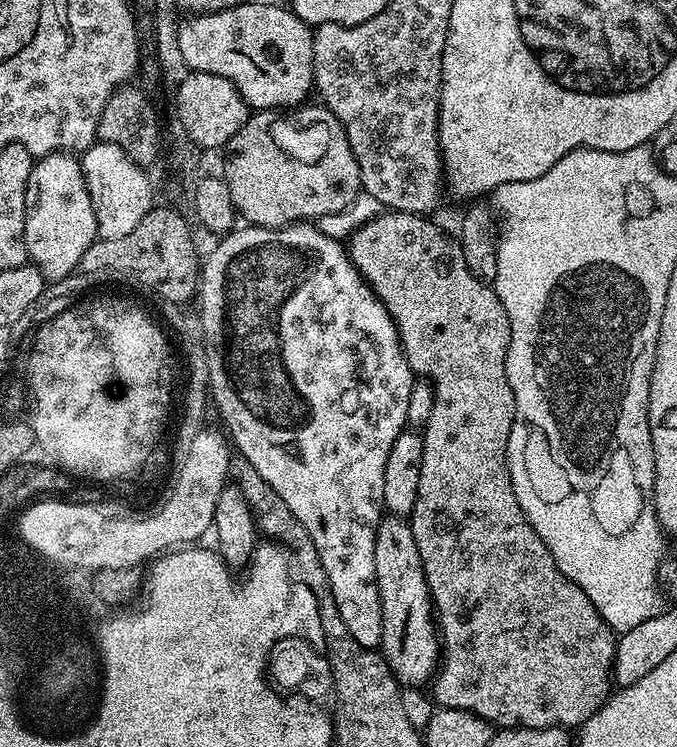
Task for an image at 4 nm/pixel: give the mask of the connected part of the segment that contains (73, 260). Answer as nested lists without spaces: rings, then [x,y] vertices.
[[[52,152],[33,163],[26,190],[24,241],[28,259],[49,281],[80,268],[80,260],[98,239],[96,211],[86,186],[84,165],[73,153]]]

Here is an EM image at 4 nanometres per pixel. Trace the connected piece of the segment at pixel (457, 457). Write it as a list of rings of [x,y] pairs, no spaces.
[[[381,211],[379,216],[366,222],[353,232],[346,244],[348,257],[352,265],[359,270],[366,283],[372,287],[372,292],[392,315],[392,321],[400,335],[400,345],[406,354],[406,362],[410,362],[413,373],[432,384],[433,413],[422,428],[424,449],[422,450],[422,478],[418,478],[418,502],[414,502],[414,510],[410,517],[414,542],[418,546],[418,554],[422,558],[422,570],[428,583],[428,593],[432,595],[434,619],[438,625],[438,635],[442,645],[442,655],[438,671],[431,681],[430,696],[439,707],[466,710],[497,729],[501,728],[566,728],[579,729],[593,714],[601,711],[609,699],[608,684],[613,683],[613,664],[617,643],[617,633],[598,614],[594,602],[586,598],[586,594],[554,562],[550,550],[546,550],[546,542],[538,538],[538,534],[530,526],[522,506],[512,489],[512,475],[508,469],[508,439],[512,423],[516,417],[514,406],[514,390],[510,390],[510,382],[506,378],[506,354],[510,346],[510,318],[506,314],[506,306],[498,298],[495,287],[476,277],[463,258],[461,241],[451,240],[438,225],[424,214],[414,212]]]

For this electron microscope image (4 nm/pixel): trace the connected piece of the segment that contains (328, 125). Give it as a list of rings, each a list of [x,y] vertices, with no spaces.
[[[308,102],[303,106],[287,110],[253,111],[249,115],[247,122],[242,126],[242,130],[238,130],[238,134],[234,134],[234,138],[230,138],[230,142],[226,145],[227,151],[232,151],[232,153],[229,154],[228,161],[224,164],[222,178],[226,182],[226,186],[230,186],[230,198],[234,198],[234,206],[239,219],[245,225],[253,228],[284,228],[288,224],[297,222],[312,222],[326,214],[338,214],[342,210],[346,210],[346,206],[350,206],[354,202],[354,198],[360,195],[362,189],[360,186],[358,162],[354,158],[354,150],[350,146],[348,135],[342,126],[342,122],[329,108],[323,107],[319,103],[316,103],[317,105],[312,103]]]

